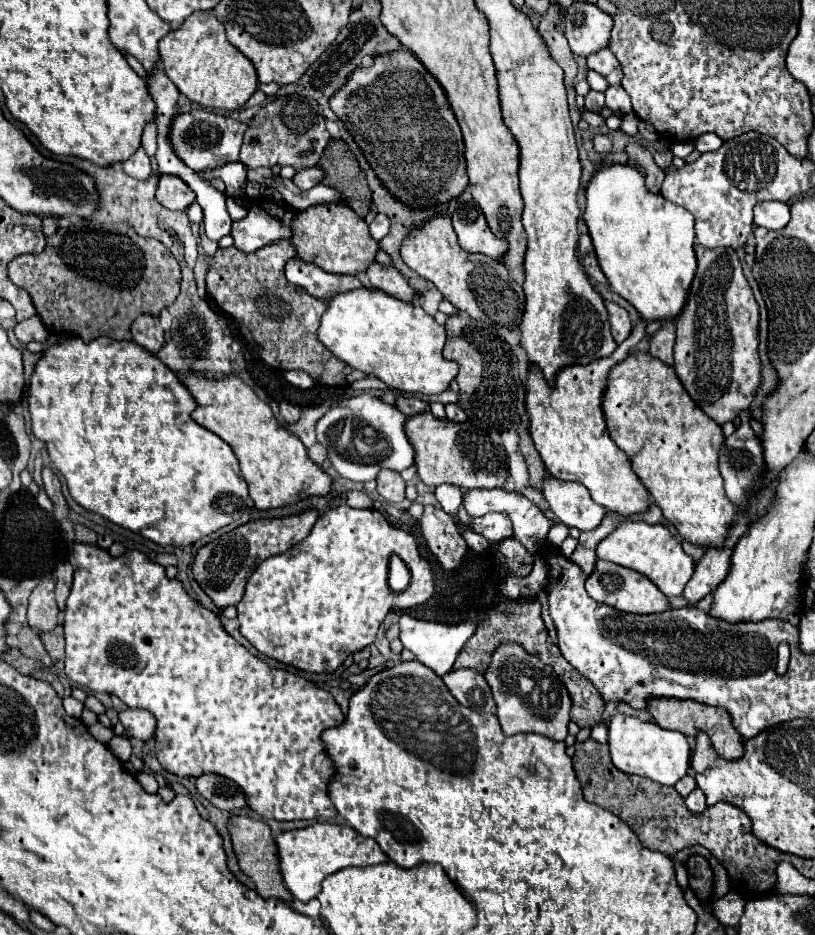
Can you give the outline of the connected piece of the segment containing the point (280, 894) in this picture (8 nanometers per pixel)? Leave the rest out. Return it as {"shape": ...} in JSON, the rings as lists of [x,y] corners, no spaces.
{"shape":[[[233,816],[227,822],[227,828],[229,828],[229,834],[231,834],[231,844],[233,844],[233,852],[237,856],[239,868],[241,868],[241,872],[245,872],[253,880],[255,890],[263,898],[273,898],[275,896],[275,898],[291,904],[291,894],[289,894],[289,890],[285,888],[285,884],[281,880],[279,860],[277,860],[277,846],[275,846],[275,838],[273,838],[271,828],[265,822],[253,820],[253,818],[247,818],[247,816]]]}

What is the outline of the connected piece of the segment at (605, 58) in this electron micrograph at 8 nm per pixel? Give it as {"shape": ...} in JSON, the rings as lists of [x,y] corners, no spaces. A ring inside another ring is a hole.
{"shape":[[[601,48],[593,54],[589,54],[587,66],[589,66],[589,70],[595,70],[601,76],[605,76],[609,80],[609,84],[619,84],[623,78],[623,70],[621,70],[615,54],[609,48]]]}

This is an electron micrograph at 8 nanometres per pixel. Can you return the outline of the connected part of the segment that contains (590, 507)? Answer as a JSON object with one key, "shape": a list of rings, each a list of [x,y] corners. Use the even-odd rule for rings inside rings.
{"shape":[[[547,478],[543,480],[541,490],[557,520],[561,520],[567,526],[579,530],[593,530],[601,524],[603,516],[607,514],[605,508],[591,500],[589,490],[583,484]]]}

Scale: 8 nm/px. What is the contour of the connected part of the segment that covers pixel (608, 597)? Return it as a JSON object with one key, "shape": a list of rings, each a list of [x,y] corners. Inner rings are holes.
{"shape":[[[597,560],[595,562],[595,570],[593,574],[587,578],[585,582],[587,594],[601,602],[601,604],[609,604],[621,612],[633,612],[633,614],[655,614],[655,612],[663,612],[669,610],[667,598],[661,594],[661,590],[643,574],[633,572],[629,568],[617,566],[613,562],[605,562],[605,560]]]}

